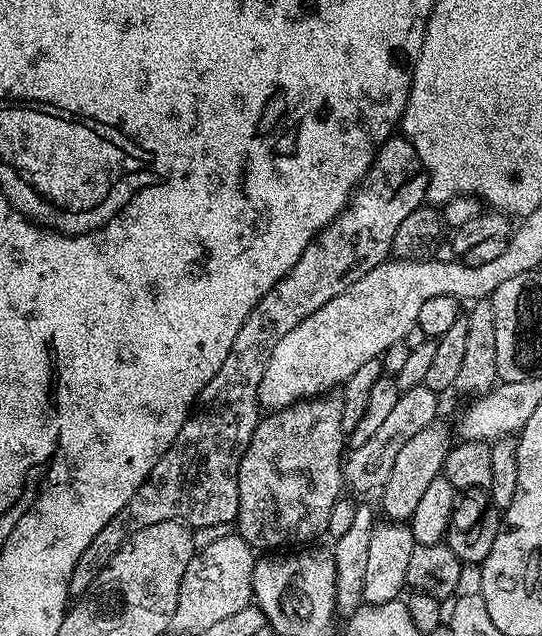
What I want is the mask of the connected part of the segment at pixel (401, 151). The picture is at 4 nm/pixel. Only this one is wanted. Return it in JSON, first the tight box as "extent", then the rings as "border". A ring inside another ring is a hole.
{"extent":[69,134,427,598],"border":[[[394,134],[381,145],[381,149],[375,154],[367,174],[360,180],[354,188],[348,204],[335,219],[326,226],[325,229],[299,254],[299,262],[291,266],[291,270],[247,314],[247,322],[243,322],[243,330],[239,330],[239,335],[235,337],[235,342],[231,342],[231,354],[227,354],[223,366],[219,366],[219,374],[203,386],[201,395],[195,405],[196,411],[190,415],[188,422],[179,430],[173,445],[155,462],[151,474],[135,490],[131,502],[95,534],[95,539],[91,541],[91,546],[83,550],[83,555],[79,562],[75,562],[75,570],[71,574],[69,583],[69,595],[73,598],[80,598],[85,595],[85,591],[95,582],[95,578],[111,562],[111,558],[121,549],[126,538],[133,532],[137,532],[143,526],[155,526],[155,522],[167,522],[168,520],[180,520],[182,524],[190,529],[202,528],[203,526],[223,526],[232,525],[239,514],[239,466],[241,465],[241,455],[245,452],[245,447],[251,442],[253,432],[257,429],[259,419],[259,405],[257,395],[259,394],[259,382],[263,382],[263,370],[267,370],[267,358],[271,358],[271,350],[275,350],[275,345],[279,343],[286,334],[295,330],[303,318],[315,314],[319,306],[327,306],[331,298],[343,294],[363,274],[367,274],[375,266],[379,266],[387,259],[390,259],[393,250],[393,239],[395,230],[406,220],[407,214],[422,207],[426,203],[425,181],[427,177],[425,169],[422,168],[419,158],[415,154],[415,146],[406,140],[404,135]]]}

